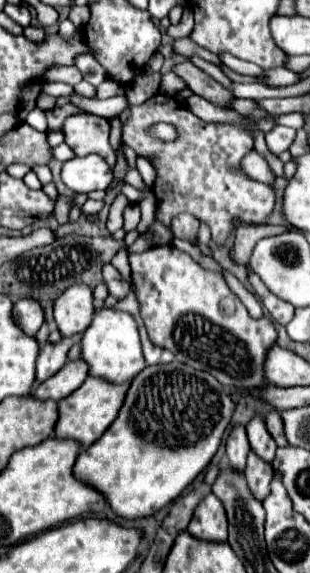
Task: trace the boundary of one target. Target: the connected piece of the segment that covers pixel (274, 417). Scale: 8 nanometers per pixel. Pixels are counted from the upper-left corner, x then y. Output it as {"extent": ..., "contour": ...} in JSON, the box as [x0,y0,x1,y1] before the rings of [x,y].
{"extent":[266,411,288,447],"contour":[[[270,411],[270,413],[266,415],[266,427],[268,427],[270,435],[274,437],[274,441],[278,443],[278,447],[288,445],[286,435],[284,435],[284,421],[282,421],[282,417],[280,417],[280,411]]]}

